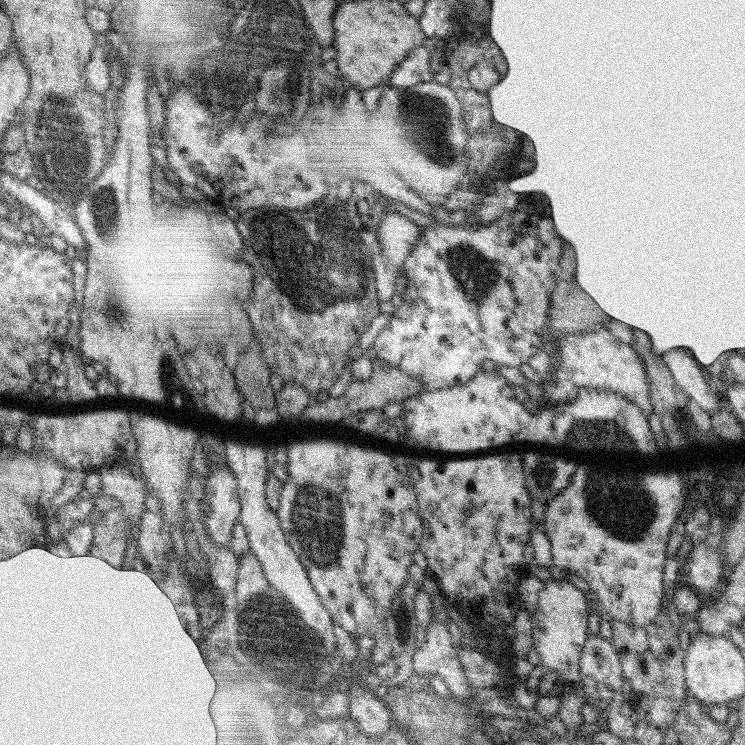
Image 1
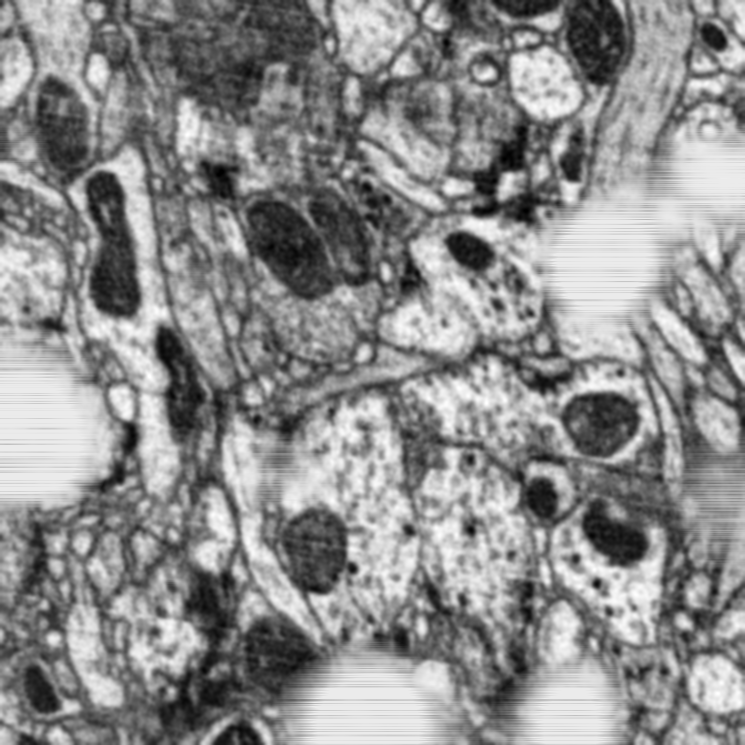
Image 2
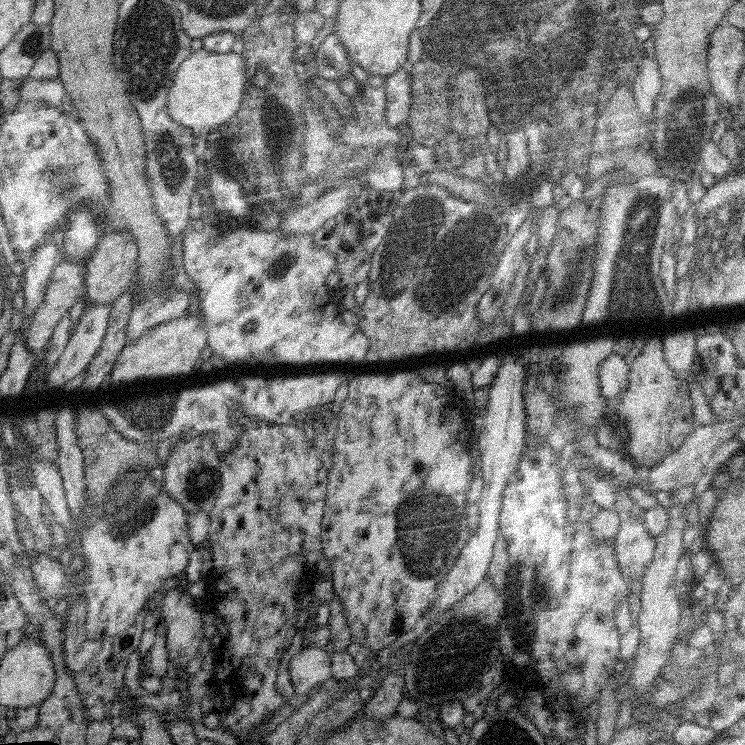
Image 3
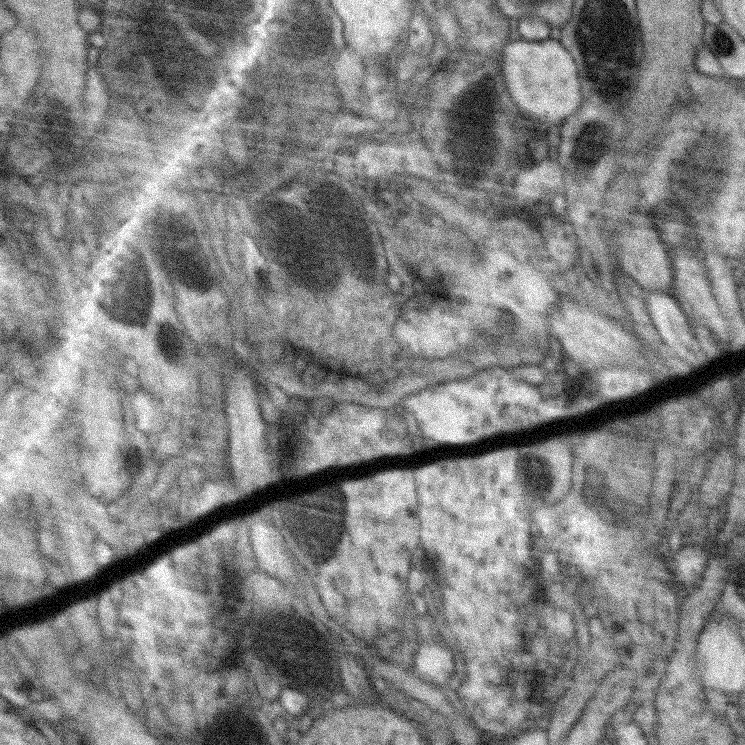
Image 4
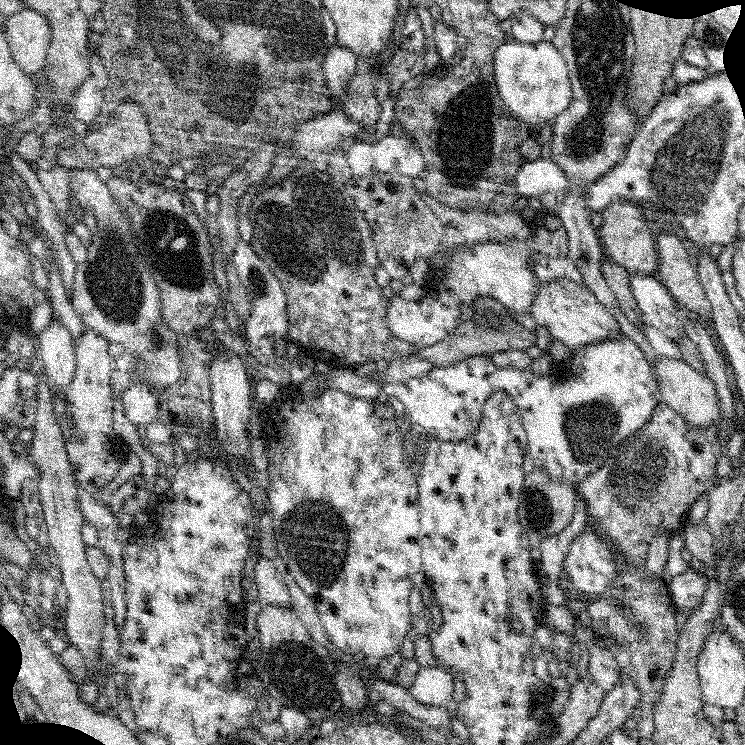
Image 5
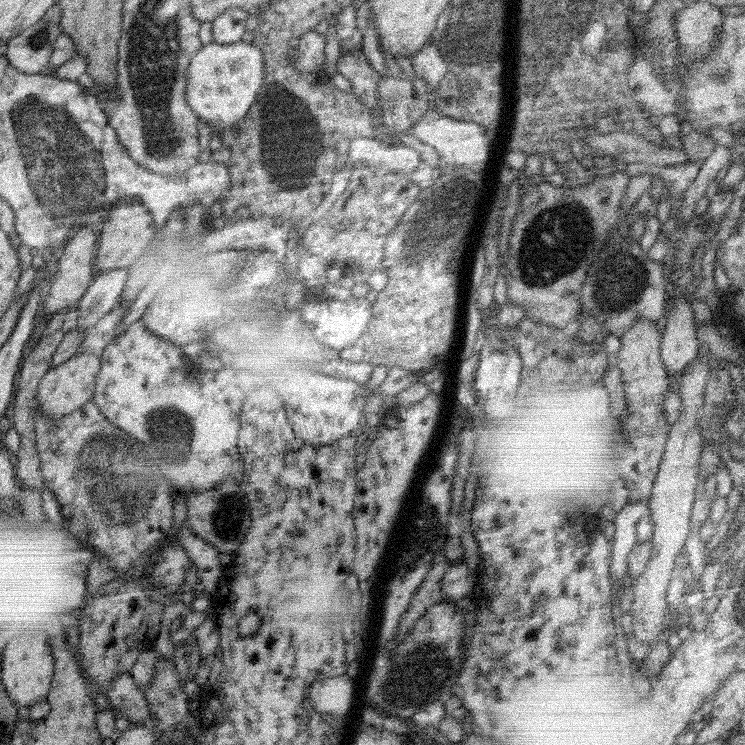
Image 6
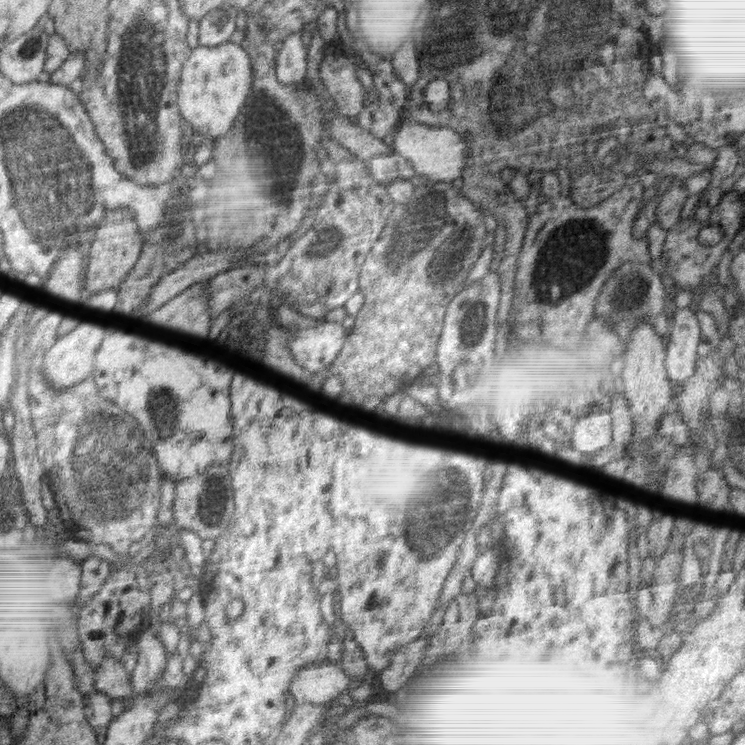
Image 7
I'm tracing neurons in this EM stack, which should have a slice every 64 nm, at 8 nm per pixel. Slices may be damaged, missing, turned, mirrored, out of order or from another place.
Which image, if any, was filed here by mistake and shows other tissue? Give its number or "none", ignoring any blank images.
none

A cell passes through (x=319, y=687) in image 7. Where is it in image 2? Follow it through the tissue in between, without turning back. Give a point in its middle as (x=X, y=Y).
(x=432, y=676)

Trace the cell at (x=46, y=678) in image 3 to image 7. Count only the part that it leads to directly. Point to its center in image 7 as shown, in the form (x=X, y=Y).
(x=20, y=650)

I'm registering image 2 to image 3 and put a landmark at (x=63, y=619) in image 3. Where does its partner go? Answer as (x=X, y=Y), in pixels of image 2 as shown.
(x=680, y=628)

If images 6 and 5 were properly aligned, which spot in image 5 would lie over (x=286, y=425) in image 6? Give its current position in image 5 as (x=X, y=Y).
(x=479, y=420)

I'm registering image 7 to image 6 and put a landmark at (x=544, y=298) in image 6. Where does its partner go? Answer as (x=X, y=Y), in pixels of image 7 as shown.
(x=554, y=321)

